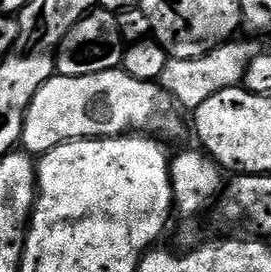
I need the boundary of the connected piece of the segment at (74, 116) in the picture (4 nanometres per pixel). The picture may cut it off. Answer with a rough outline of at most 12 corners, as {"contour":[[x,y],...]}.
{"contour":[[54,74],[26,109],[39,157],[75,139],[180,135],[159,82]]}

